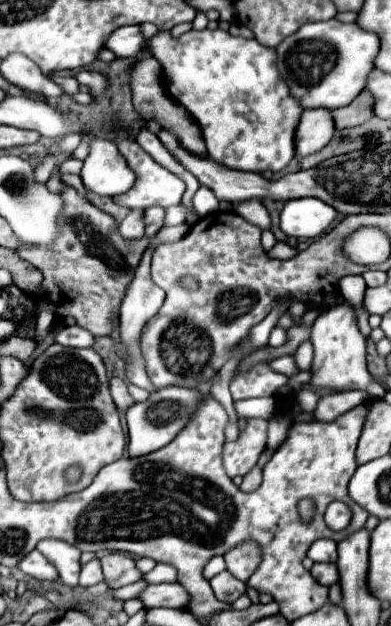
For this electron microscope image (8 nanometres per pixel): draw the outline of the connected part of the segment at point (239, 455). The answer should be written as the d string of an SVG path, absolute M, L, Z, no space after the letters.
M249 419L249 425L239 433L235 441L225 441L223 445L223 467L229 477L249 473L267 443L267 421Z

